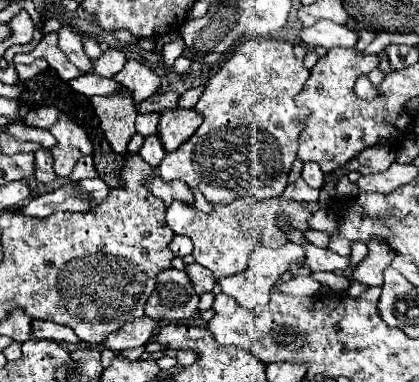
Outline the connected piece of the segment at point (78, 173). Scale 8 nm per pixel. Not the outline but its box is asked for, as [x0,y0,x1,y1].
[69,159,95,183]

